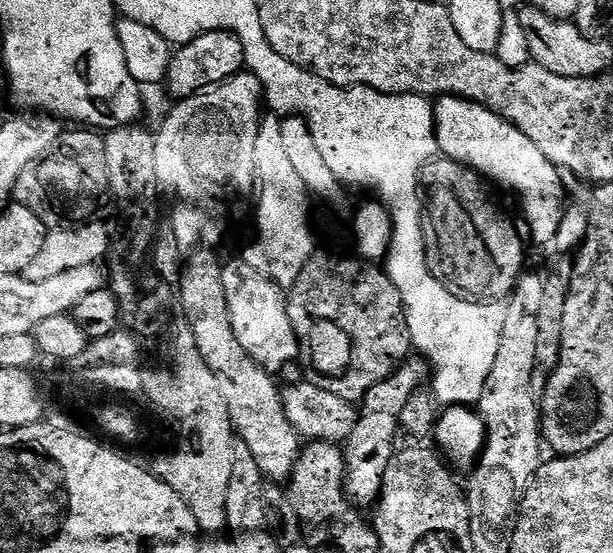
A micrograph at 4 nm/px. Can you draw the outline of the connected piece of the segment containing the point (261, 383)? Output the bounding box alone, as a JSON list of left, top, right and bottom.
[179,249,301,481]

